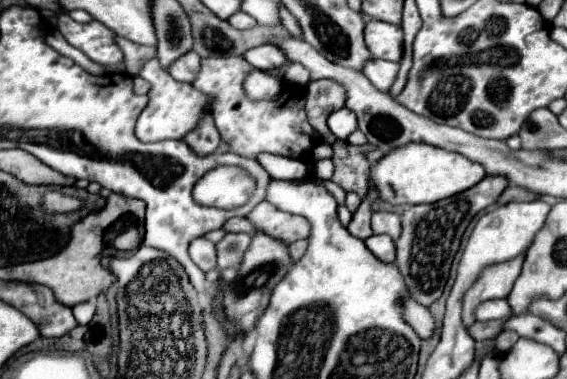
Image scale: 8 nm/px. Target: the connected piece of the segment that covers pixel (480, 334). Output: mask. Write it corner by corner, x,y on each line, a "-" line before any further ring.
473,325
469,327
469,333
475,341
481,341
481,339
495,339
499,333
503,331
503,325

